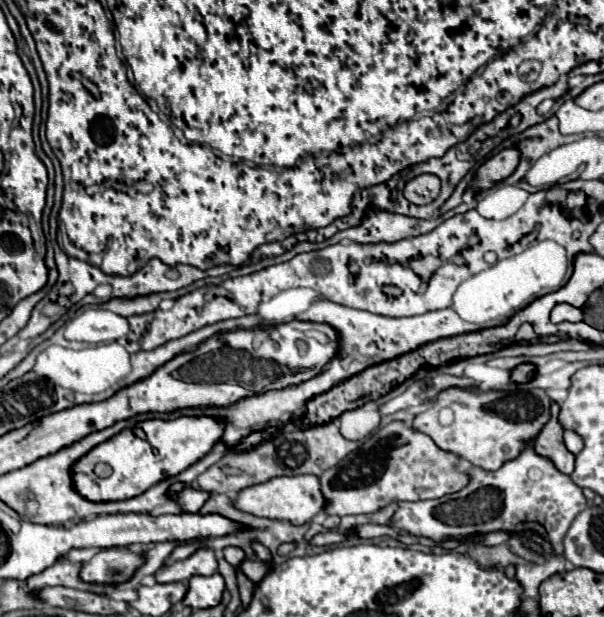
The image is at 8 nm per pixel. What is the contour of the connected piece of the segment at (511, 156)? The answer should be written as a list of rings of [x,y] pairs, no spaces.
[[[504,148],[498,154],[494,154],[492,158],[488,158],[476,172],[474,184],[480,190],[488,190],[492,188],[496,182],[506,180],[518,166],[520,162],[520,150],[518,148]]]

